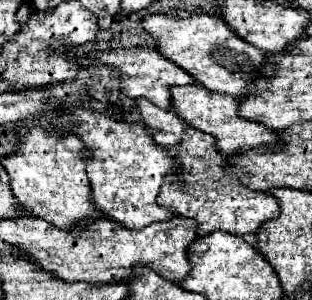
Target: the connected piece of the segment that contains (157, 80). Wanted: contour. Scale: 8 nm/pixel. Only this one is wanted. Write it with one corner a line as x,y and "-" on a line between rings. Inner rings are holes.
137,46
137,48
117,48
117,50
107,50
107,52
97,52
95,58
103,62
105,66
111,66
117,70
119,80
121,80
121,92
129,98
147,98
149,102
157,104
159,108
171,110
171,98
169,98
169,88
175,84
191,84
193,78
183,72
179,66
163,58
155,48
149,46

